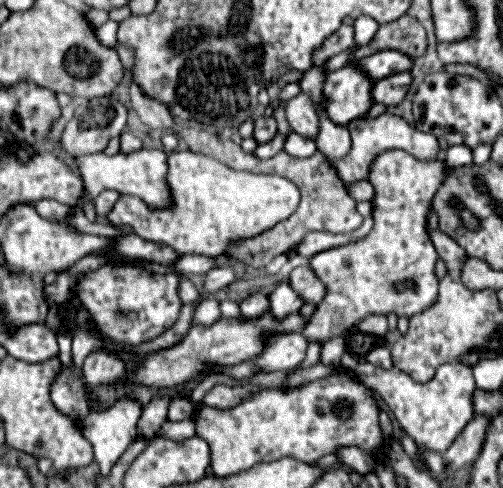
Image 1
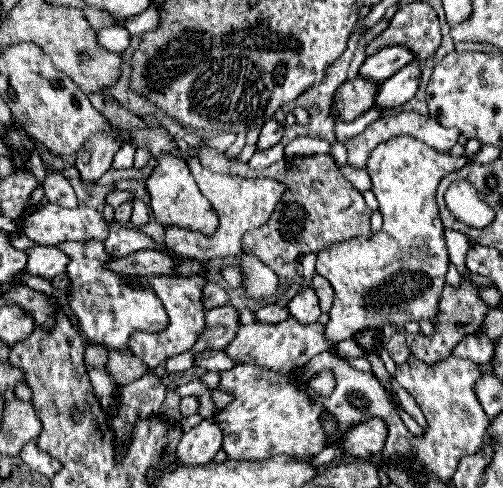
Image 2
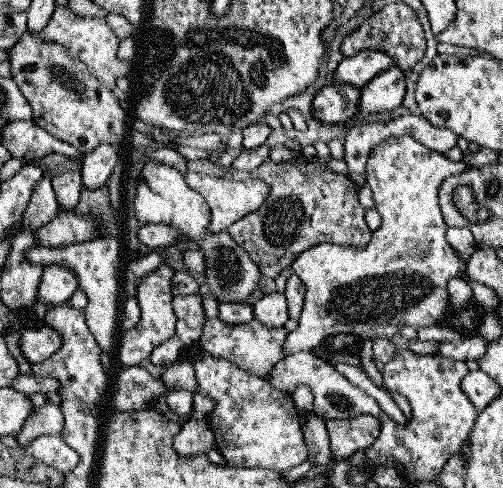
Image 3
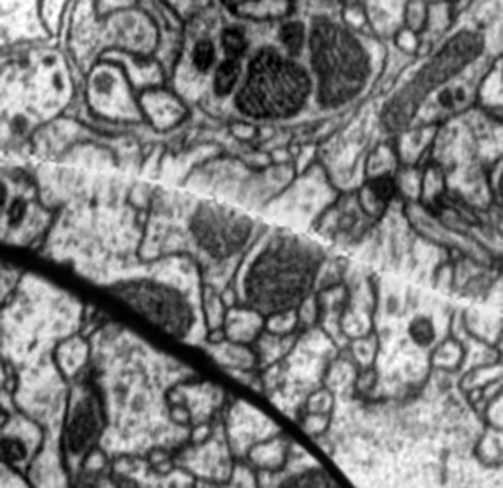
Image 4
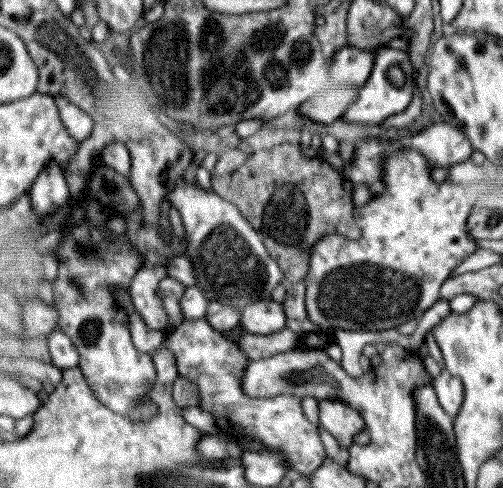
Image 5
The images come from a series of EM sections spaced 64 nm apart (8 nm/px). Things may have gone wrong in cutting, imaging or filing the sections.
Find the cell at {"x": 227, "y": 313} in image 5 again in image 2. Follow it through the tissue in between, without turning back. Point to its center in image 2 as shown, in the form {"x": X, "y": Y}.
{"x": 268, "y": 314}

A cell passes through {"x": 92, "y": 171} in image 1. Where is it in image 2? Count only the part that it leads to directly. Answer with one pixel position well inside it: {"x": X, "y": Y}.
{"x": 173, "y": 197}

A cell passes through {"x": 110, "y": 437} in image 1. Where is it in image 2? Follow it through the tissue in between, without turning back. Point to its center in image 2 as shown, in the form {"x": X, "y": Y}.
{"x": 142, "y": 399}

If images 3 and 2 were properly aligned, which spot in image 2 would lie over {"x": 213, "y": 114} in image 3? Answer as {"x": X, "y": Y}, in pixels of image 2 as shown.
{"x": 230, "y": 116}

